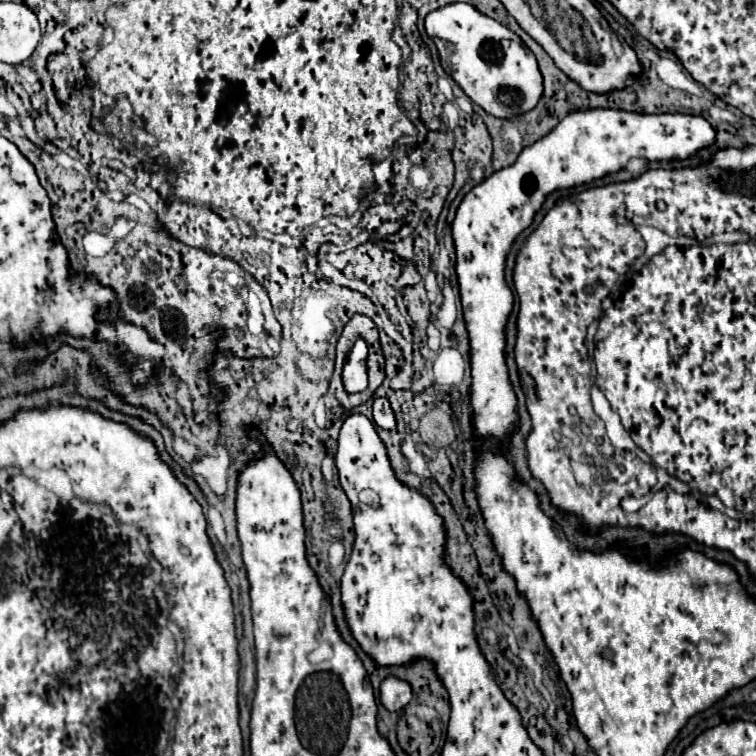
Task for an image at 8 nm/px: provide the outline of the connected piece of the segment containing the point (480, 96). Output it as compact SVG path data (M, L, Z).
M452 3L426 17L426 31L436 43L444 71L486 113L512 119L532 111L542 99L542 73L534 53L502 23L482 15L468 3Z

